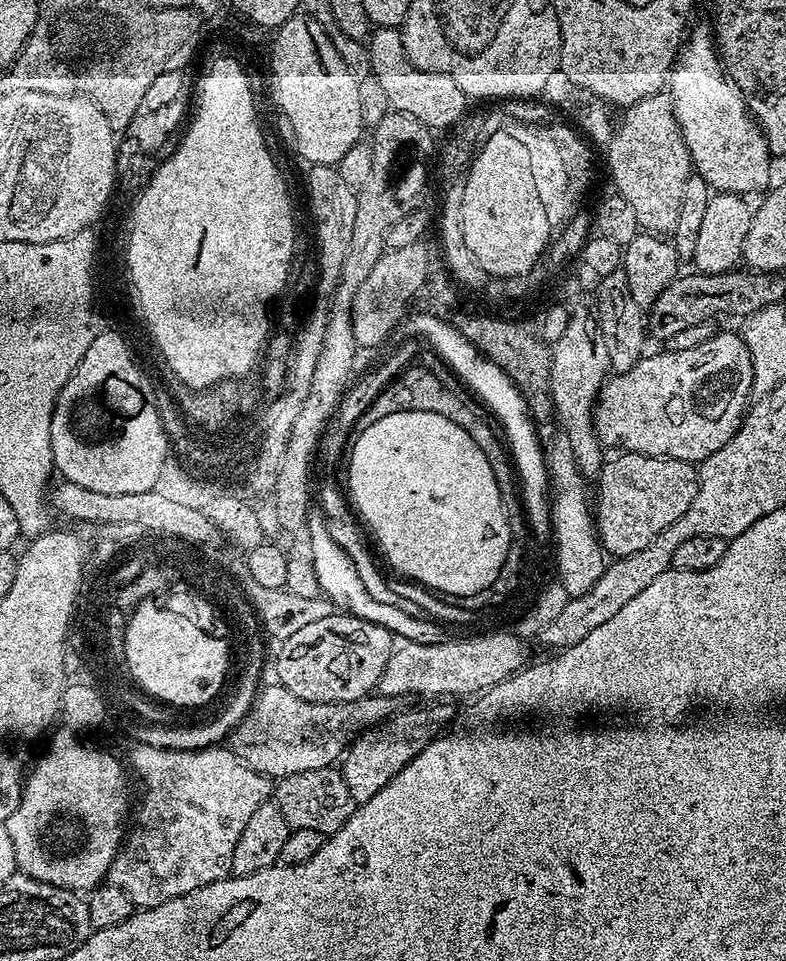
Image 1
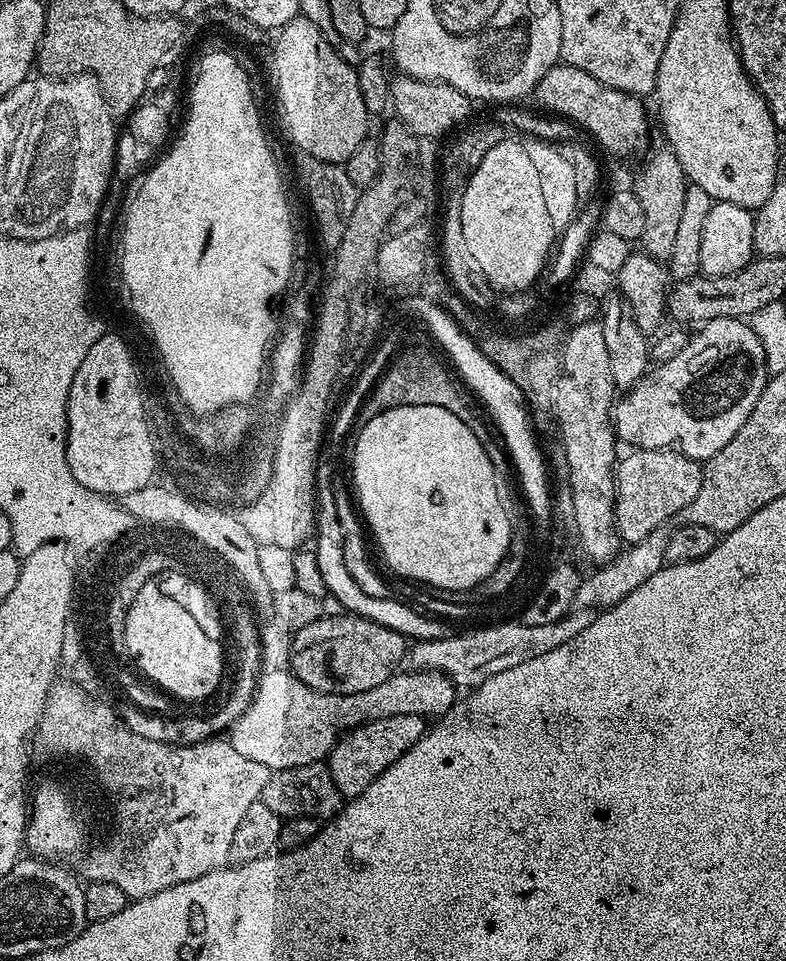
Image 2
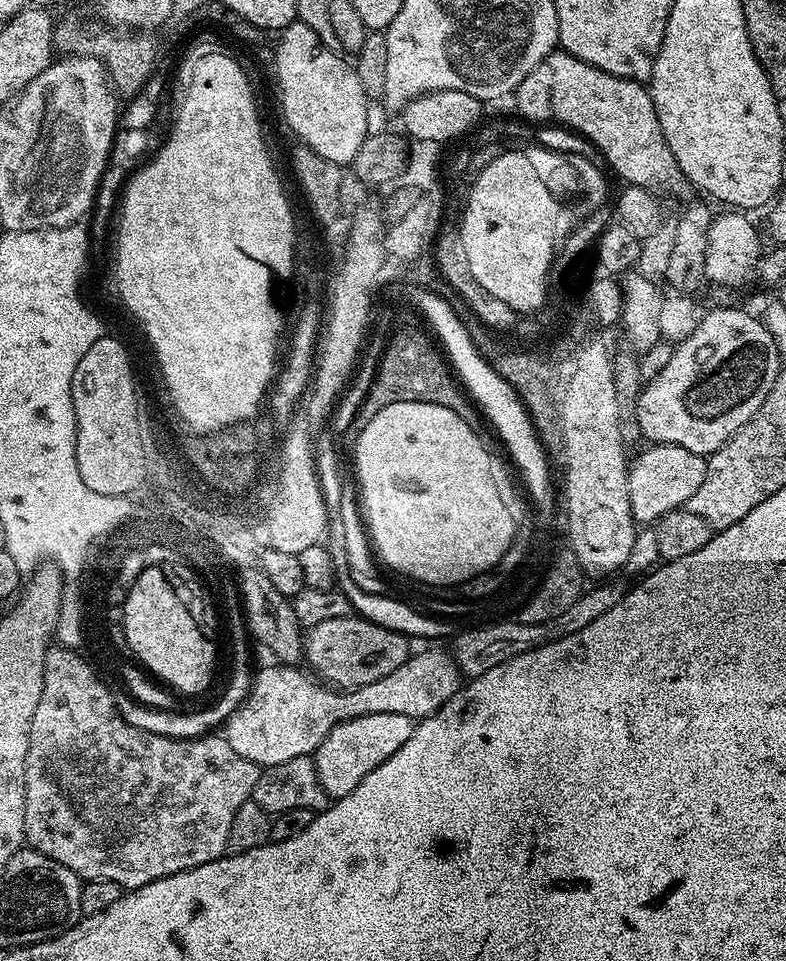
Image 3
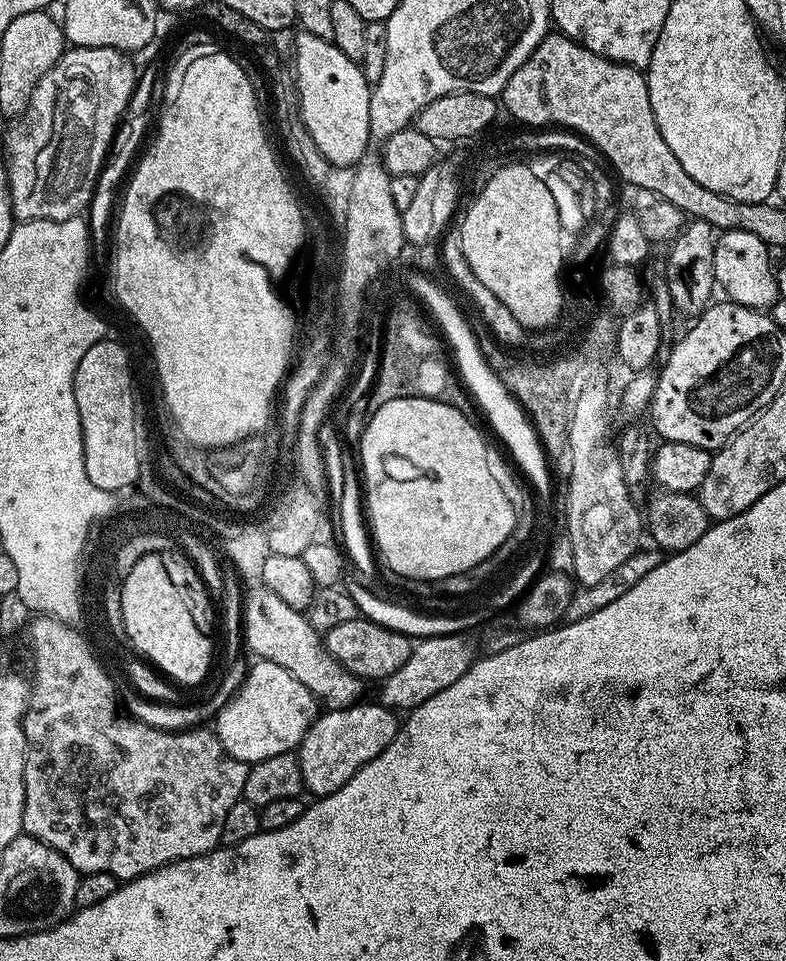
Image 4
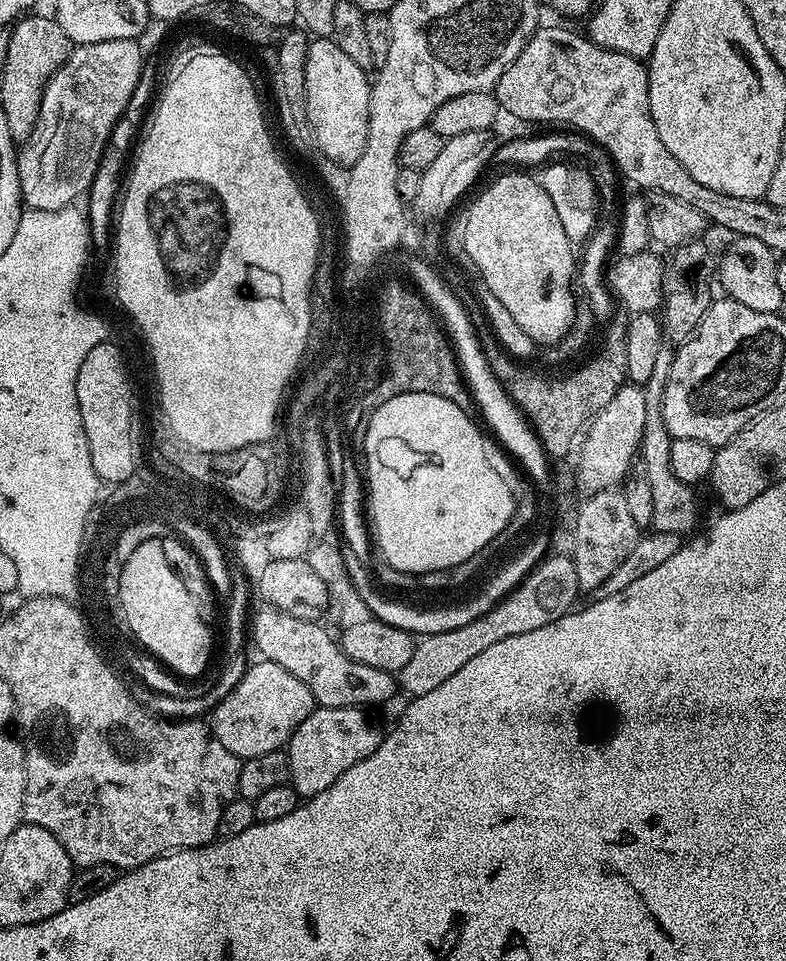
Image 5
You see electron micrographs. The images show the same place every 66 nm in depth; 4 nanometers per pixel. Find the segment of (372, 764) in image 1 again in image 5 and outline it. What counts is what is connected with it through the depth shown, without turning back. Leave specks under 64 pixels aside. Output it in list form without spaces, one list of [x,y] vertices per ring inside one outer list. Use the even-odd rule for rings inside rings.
[[[315,707],[312,713],[294,730],[286,745],[288,780],[300,798],[317,796],[322,790],[334,786],[336,779],[350,766],[362,762],[380,745],[382,732],[368,721],[369,713],[362,708]]]

